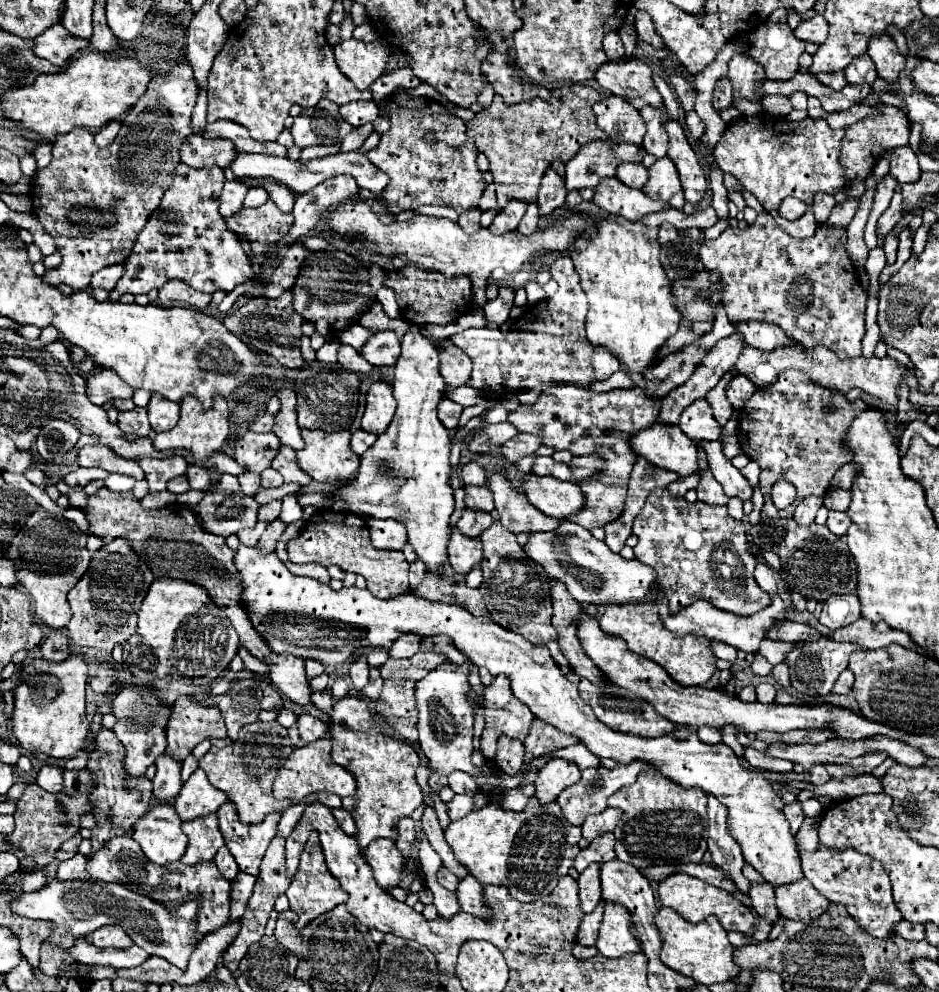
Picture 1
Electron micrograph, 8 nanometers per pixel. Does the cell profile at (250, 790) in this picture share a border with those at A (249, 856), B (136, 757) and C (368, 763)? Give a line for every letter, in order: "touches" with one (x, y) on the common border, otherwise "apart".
A: touches (255, 823)
B: apart
C: apart

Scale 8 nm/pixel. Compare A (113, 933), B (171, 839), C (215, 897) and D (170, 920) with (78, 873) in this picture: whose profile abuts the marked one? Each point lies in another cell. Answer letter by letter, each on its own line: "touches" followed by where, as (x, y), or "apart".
A: apart
B: apart
C: touches (87, 869)
D: touches (71, 880)

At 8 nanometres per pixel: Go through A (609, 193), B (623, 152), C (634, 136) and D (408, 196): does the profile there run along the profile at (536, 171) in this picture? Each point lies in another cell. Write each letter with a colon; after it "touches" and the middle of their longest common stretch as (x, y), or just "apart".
A: apart
B: touches (593, 141)
C: touches (598, 126)
D: touches (470, 137)

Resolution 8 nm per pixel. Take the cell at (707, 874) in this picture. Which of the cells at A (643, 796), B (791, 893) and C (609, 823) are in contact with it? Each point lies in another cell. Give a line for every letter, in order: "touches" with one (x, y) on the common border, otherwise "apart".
A: touches (689, 863)
B: apart
C: apart

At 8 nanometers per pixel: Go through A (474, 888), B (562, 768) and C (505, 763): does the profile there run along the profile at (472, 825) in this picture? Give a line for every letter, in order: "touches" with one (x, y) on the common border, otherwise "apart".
A: touches (477, 880)
B: touches (543, 802)
C: apart

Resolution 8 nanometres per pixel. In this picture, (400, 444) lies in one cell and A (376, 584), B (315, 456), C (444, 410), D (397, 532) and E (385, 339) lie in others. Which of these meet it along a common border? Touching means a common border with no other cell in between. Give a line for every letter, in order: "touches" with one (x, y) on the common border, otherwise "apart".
A: touches (357, 515)
B: touches (354, 474)
C: touches (440, 419)
D: touches (392, 519)
E: touches (399, 353)

